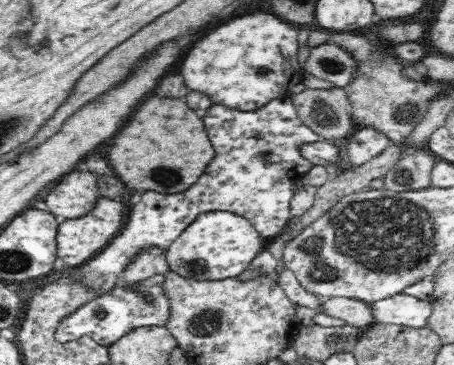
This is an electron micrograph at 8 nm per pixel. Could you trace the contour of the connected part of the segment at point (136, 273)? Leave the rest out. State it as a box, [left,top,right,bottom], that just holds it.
[123,246,170,290]

